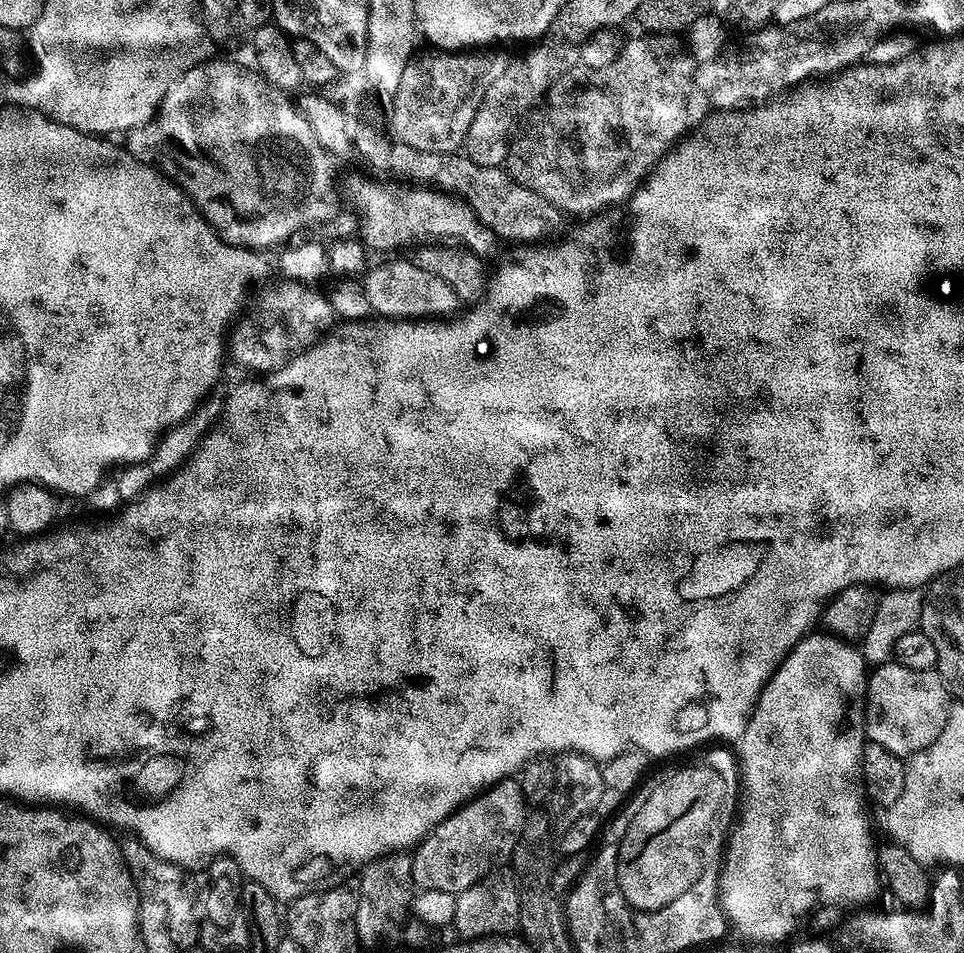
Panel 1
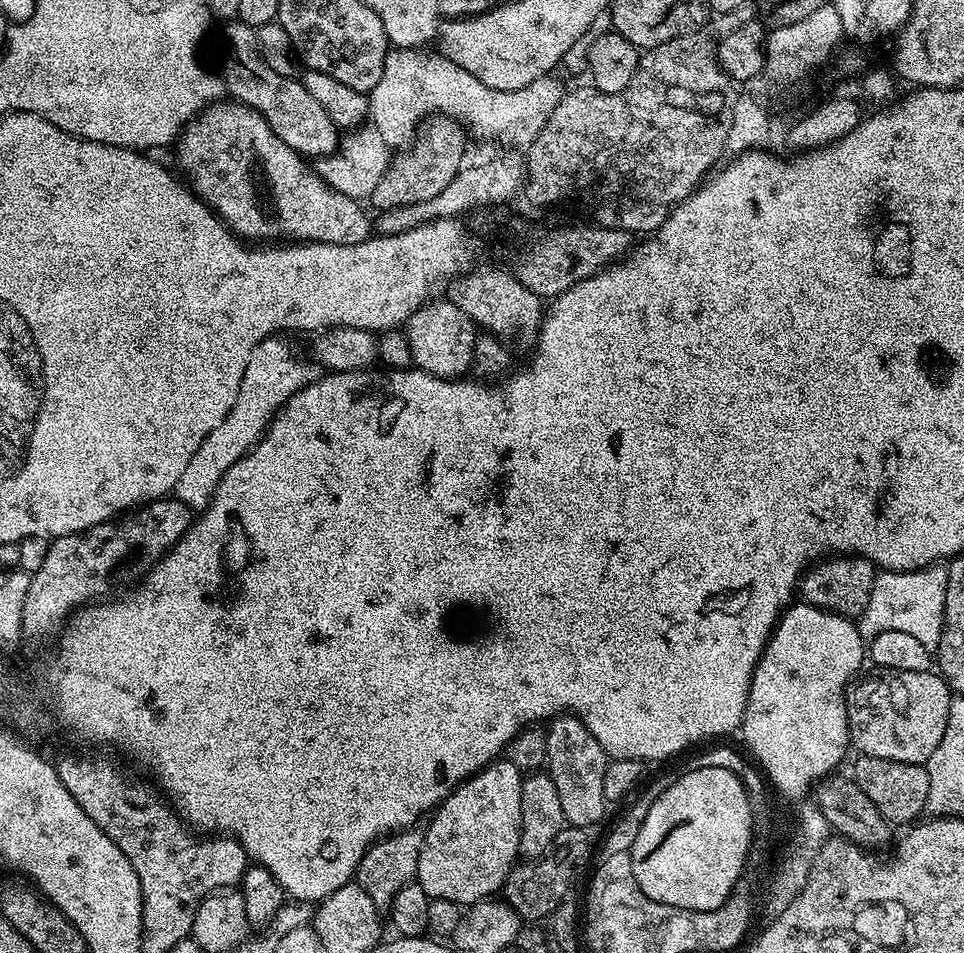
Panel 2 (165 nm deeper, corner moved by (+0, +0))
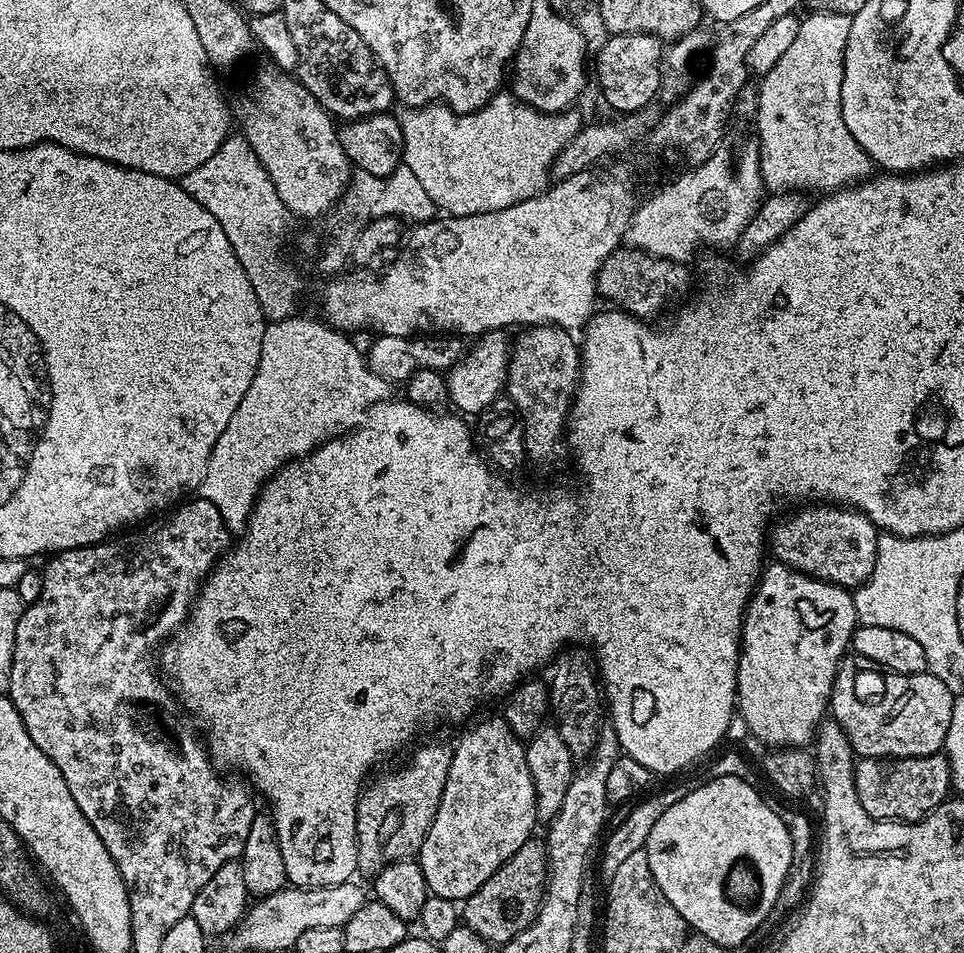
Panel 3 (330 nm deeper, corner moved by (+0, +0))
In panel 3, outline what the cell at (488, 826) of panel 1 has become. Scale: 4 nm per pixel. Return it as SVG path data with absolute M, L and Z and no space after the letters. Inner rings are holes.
M503 718L484 720L481 724L474 725L457 744L454 744L452 761L450 762L450 774L446 778L446 790L442 790L442 802L438 806L438 814L434 818L434 822L430 826L426 838L422 842L418 857L419 866L424 872L424 877L428 883L428 890L431 895L441 896L447 900L455 900L457 902L467 900L470 894L474 894L482 886L482 882L486 882L486 878L490 878L490 874L494 874L494 870L498 870L498 866L505 864L527 840L533 839L535 832L532 831L538 827L538 821L536 819L536 795L534 794L534 782L530 778L530 766L526 762L525 747L525 741L518 739L512 733L510 726Z

